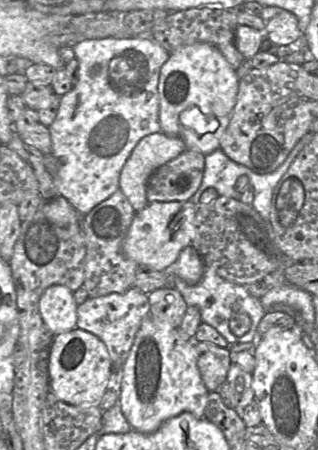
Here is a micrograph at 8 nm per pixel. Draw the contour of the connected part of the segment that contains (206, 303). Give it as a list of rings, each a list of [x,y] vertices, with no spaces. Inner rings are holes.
[[[209,266],[204,267],[201,281],[195,285],[189,285],[175,274],[167,274],[172,279],[172,285],[183,296],[186,304],[199,309],[201,320],[214,327],[228,342],[229,345],[235,343],[253,342],[256,345],[257,327],[266,313],[260,299],[256,298],[247,291],[244,285],[230,282],[220,277],[214,269]],[[239,304],[251,319],[250,330],[243,336],[235,336],[229,328],[230,319],[233,314],[233,305]]]

